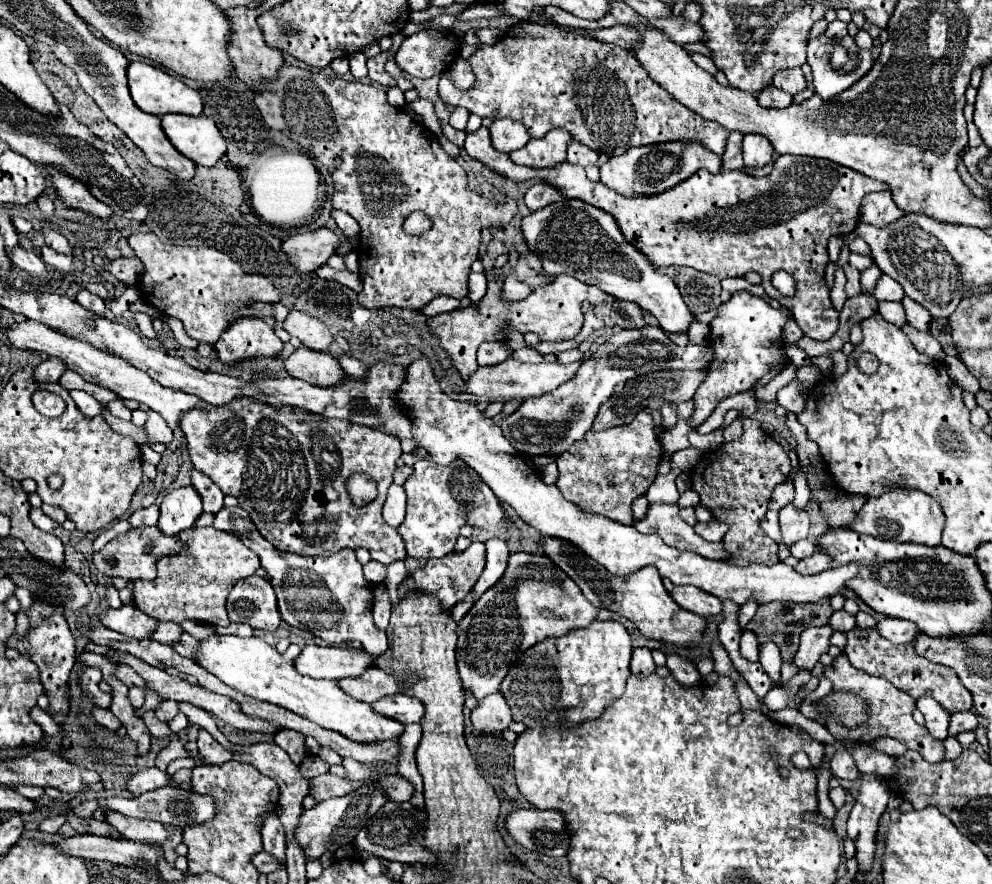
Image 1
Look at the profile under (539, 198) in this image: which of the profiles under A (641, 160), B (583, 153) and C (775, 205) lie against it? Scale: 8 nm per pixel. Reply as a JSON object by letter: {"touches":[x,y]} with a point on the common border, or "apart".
{"A":"apart","B":"apart","C":{"touches":[555,186]}}

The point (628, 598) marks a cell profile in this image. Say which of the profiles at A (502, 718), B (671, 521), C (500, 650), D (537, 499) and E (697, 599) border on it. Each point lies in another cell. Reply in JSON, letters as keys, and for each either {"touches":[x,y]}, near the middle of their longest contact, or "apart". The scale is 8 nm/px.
{"A":"apart","B":"apart","C":{"touches":[572,581]},"D":{"touches":[600,563]},"E":{"touches":[686,609]}}

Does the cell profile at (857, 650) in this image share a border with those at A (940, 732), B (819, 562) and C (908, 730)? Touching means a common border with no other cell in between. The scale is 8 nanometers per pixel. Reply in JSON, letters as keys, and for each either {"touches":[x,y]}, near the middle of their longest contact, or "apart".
{"A":{"touches":[936,701]},"B":"apart","C":{"touches":[877,676]}}

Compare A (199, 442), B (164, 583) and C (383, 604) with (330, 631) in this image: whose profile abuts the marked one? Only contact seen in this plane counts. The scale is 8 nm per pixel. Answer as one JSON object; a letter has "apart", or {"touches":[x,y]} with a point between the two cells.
{"A":{"touches":[281,549]},"B":{"touches":[241,542]},"C":{"touches":[374,622]}}

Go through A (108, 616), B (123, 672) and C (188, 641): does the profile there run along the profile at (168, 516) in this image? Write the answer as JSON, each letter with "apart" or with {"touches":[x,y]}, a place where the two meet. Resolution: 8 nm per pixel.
{"A":"apart","B":"apart","C":"apart"}

